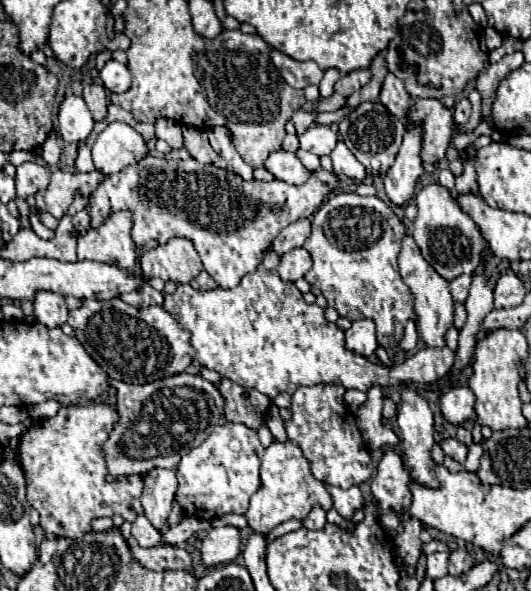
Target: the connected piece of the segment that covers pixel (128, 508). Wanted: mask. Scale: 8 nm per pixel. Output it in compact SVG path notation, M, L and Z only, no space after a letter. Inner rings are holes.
M84 403L60 407L56 417L36 421L20 435L18 459L28 483L28 501L40 513L40 525L56 537L78 539L90 533L90 521L120 513L134 521L142 513L140 493L142 477L132 475L128 481L108 481L102 457L102 443L118 421L118 413L106 403Z

